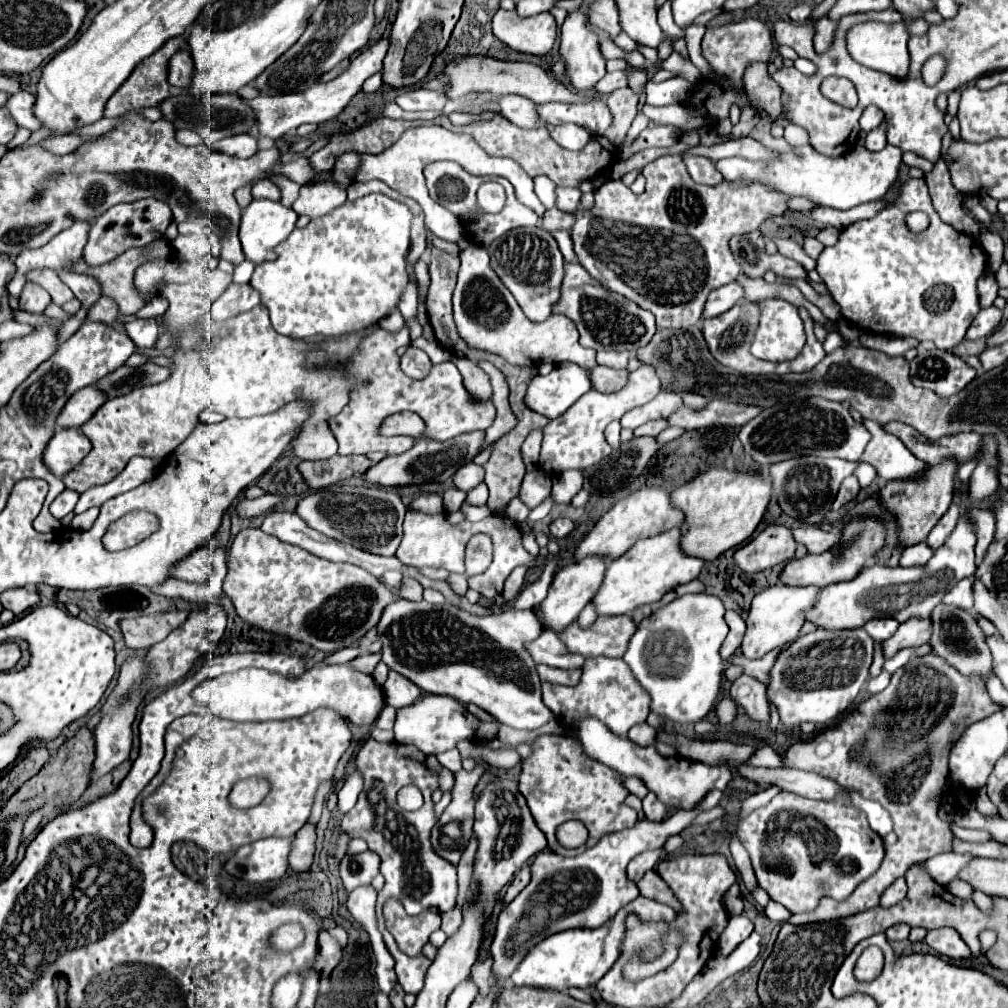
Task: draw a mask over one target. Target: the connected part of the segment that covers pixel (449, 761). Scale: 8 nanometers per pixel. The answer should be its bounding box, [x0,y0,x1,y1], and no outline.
[437,749,461,773]

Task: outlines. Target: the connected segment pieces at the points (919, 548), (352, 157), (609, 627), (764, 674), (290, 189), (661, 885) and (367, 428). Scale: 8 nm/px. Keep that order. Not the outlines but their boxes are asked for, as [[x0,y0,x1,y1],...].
[[899,543,933,567],[333,152,359,186],[557,615,637,657],[731,645,787,683],[273,177,301,207],[637,869,679,909],[329,329,495,455]]

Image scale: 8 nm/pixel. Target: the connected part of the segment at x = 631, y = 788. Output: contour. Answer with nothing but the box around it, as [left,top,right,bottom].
[622,777,649,800]

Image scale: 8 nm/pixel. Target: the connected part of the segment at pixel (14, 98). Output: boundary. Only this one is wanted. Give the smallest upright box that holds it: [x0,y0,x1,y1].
[5,91,41,131]

